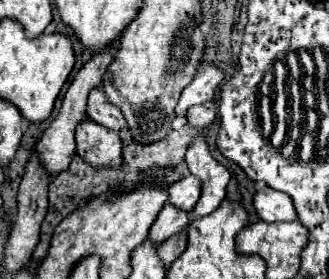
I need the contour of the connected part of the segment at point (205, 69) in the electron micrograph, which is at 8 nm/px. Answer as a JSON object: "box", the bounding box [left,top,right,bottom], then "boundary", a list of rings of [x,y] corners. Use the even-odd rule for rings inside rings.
{"box":[176,63,224,117],"boundary":[[[202,63],[198,67],[198,73],[192,79],[192,83],[188,87],[184,87],[184,91],[182,91],[180,101],[176,105],[176,115],[186,117],[190,107],[212,101],[214,95],[216,95],[216,89],[222,83],[222,79],[224,79],[224,73],[218,67]]]}

